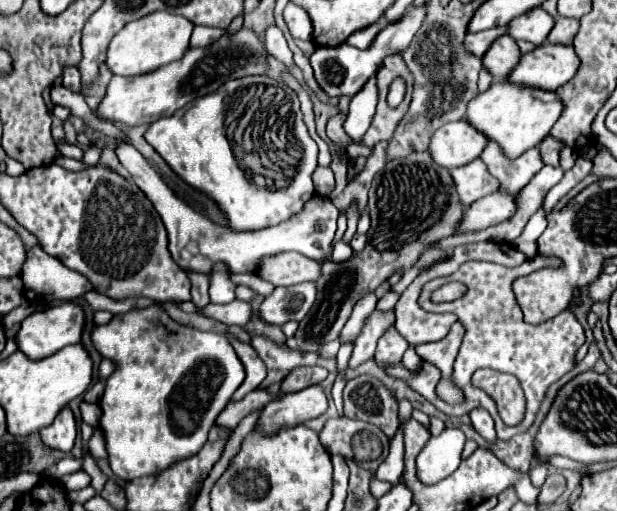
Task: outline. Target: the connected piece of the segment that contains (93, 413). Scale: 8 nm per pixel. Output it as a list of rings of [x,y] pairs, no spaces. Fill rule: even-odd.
[[[82,401],[82,403],[80,403],[80,411],[82,411],[84,423],[88,423],[88,425],[92,425],[92,427],[98,425],[102,411],[100,411],[100,407],[98,407],[96,403],[86,403],[86,401]]]

